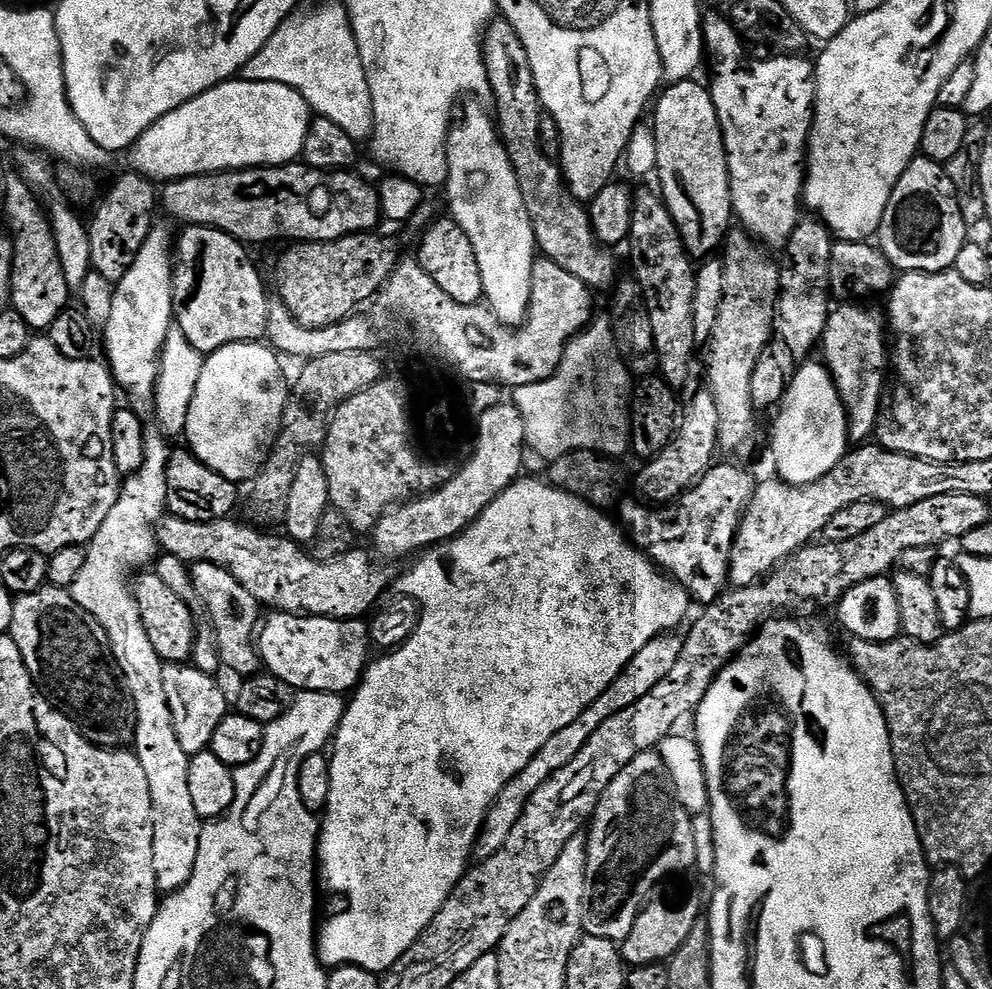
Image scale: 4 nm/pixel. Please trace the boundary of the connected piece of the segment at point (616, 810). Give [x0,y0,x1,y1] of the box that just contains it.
[582,750,695,942]

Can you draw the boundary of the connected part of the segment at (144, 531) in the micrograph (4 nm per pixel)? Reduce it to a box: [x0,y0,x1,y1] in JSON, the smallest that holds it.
[70,431,202,894]

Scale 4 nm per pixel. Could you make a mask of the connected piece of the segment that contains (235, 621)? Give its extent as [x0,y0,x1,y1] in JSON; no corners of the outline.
[191,562,262,678]

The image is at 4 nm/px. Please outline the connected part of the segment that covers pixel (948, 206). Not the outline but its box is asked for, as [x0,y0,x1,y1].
[878,154,970,272]

